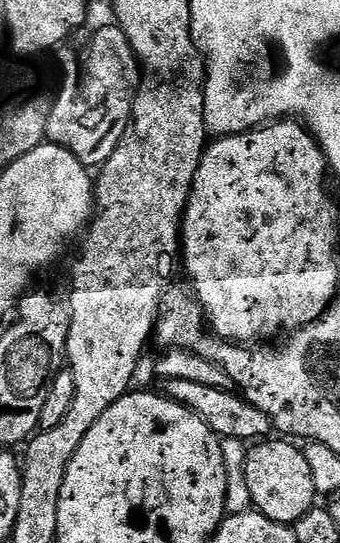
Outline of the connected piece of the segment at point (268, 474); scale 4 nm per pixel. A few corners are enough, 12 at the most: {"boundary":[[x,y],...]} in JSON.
{"boundary":[[262,440],[245,455],[252,508],[292,526],[318,496],[296,444]]}

